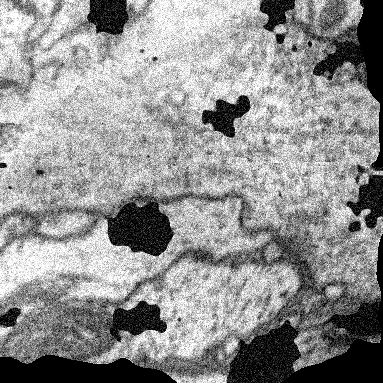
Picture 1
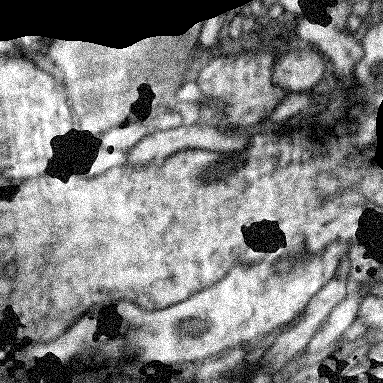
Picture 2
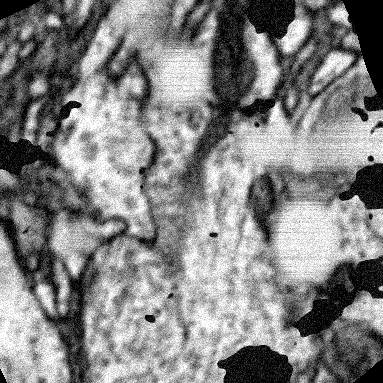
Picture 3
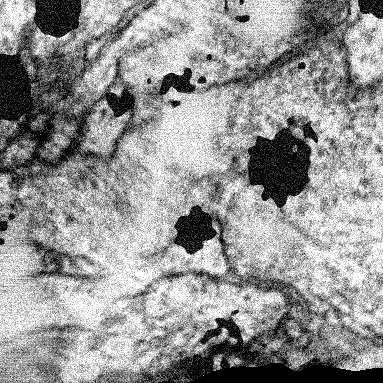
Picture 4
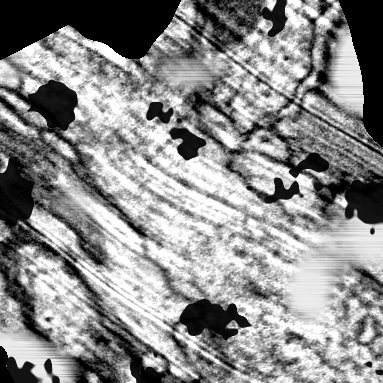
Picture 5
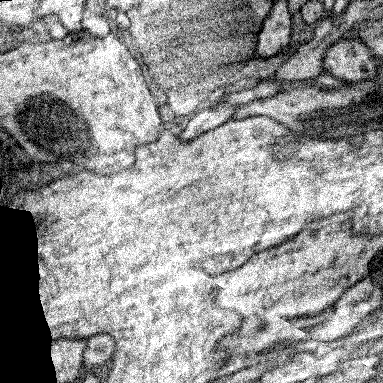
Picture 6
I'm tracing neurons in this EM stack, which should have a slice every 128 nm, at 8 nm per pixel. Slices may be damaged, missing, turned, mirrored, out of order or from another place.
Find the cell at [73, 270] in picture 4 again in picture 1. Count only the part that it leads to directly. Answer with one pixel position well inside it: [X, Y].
[60, 225]

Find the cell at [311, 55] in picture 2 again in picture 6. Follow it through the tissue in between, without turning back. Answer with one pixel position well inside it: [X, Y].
[350, 60]

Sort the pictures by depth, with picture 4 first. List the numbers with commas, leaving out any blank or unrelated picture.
4, 1, 5, 2, 6, 3

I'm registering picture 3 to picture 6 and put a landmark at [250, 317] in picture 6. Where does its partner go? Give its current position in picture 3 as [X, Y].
[121, 234]

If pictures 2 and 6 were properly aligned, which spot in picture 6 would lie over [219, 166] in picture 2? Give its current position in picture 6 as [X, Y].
[300, 136]

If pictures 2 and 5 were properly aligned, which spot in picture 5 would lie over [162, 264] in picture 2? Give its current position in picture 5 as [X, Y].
[195, 246]

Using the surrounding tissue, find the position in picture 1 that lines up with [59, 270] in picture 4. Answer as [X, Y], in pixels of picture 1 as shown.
[62, 237]

